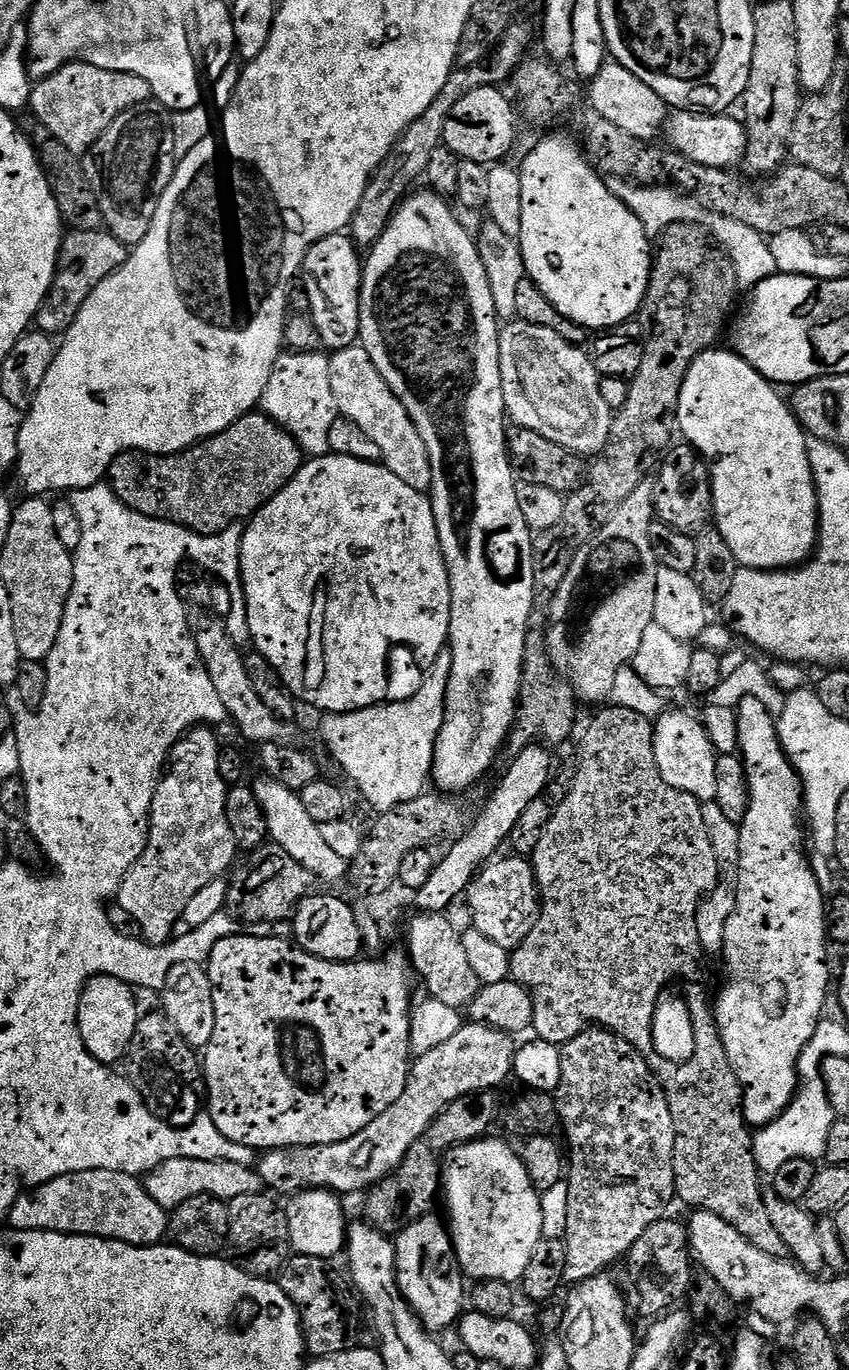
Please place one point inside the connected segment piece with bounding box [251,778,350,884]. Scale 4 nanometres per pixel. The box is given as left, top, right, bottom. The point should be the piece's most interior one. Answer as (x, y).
(289, 825)

